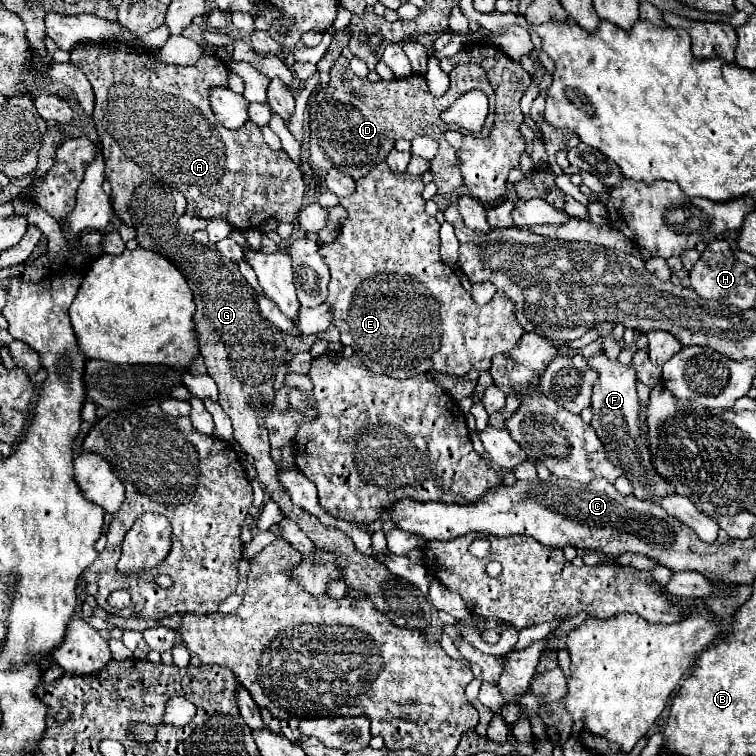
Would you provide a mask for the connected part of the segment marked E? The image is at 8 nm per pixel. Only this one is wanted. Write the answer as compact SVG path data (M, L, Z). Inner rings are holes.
M380 162L376 168L372 168L366 176L362 176L356 182L356 190L354 190L352 196L340 200L340 204L348 210L348 218L342 224L340 234L338 234L338 238L334 242L318 246L318 254L324 258L324 262L330 266L330 272L332 272L326 302L332 306L334 326L342 334L340 342L344 346L352 346L354 354L360 358L360 362L364 362L364 366L368 370L372 370L374 374L388 374L392 378L412 378L412 376L422 374L422 372L444 372L444 374L462 378L470 370L488 370L490 362L492 362L492 358L496 354L510 352L518 344L520 336L524 334L524 328L518 324L518 318L514 314L514 302L502 290L498 290L494 294L494 298L486 306L478 306L470 298L470 292L462 288L462 284L460 284L458 276L454 274L454 270L442 262L442 258L438 254L438 242L440 242L438 228L440 228L440 224L436 222L436 218L432 218L432 216L428 216L424 212L424 200L422 200L422 194L420 194L422 190L424 190L424 184L422 184L420 178L410 178L408 174L394 174L394 172L390 172L386 162Z

